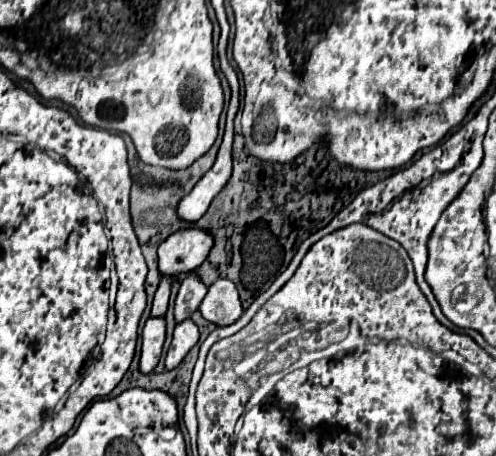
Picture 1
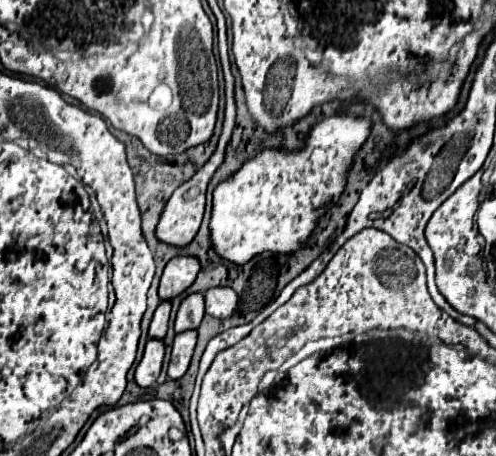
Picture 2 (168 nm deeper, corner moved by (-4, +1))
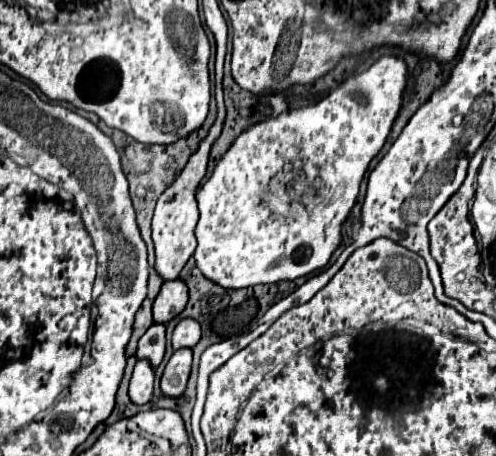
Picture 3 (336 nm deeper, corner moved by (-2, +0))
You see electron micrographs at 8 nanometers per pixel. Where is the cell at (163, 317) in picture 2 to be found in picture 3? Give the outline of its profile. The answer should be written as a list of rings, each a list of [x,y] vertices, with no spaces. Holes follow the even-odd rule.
[[[152,324],[138,342],[136,358],[148,358],[156,368],[164,358],[164,346],[166,346],[164,330],[166,330],[164,324]]]

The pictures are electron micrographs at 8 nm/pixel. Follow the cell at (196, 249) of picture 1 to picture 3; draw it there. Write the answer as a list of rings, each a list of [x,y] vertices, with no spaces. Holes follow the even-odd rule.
[[[174,278],[174,282],[164,282],[158,298],[154,300],[154,322],[166,324],[170,318],[180,314],[188,302],[188,290],[186,284],[180,282],[180,278]]]

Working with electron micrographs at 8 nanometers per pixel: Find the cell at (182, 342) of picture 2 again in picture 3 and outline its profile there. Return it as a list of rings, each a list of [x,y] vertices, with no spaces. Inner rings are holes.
[[[182,348],[172,354],[172,358],[166,364],[166,370],[162,374],[160,386],[164,396],[180,396],[186,388],[188,376],[190,376],[190,364],[192,364],[192,350]]]

